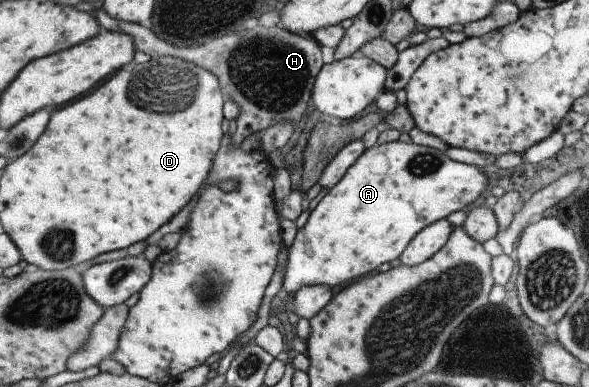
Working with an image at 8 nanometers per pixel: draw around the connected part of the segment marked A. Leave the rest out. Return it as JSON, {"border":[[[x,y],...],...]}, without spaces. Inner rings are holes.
{"border":[[[392,141],[365,148],[340,181],[327,189],[310,211],[303,227],[297,229],[292,244],[287,248],[288,258],[281,288],[292,294],[304,285],[326,285],[334,289],[374,272],[382,263],[396,259],[422,228],[472,203],[488,184],[487,176],[478,166],[450,160],[438,149],[412,142]]]}

